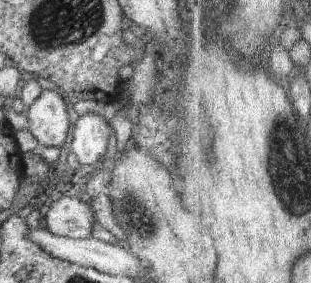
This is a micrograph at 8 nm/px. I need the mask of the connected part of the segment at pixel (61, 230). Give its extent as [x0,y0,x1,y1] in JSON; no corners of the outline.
[45,193,96,238]

